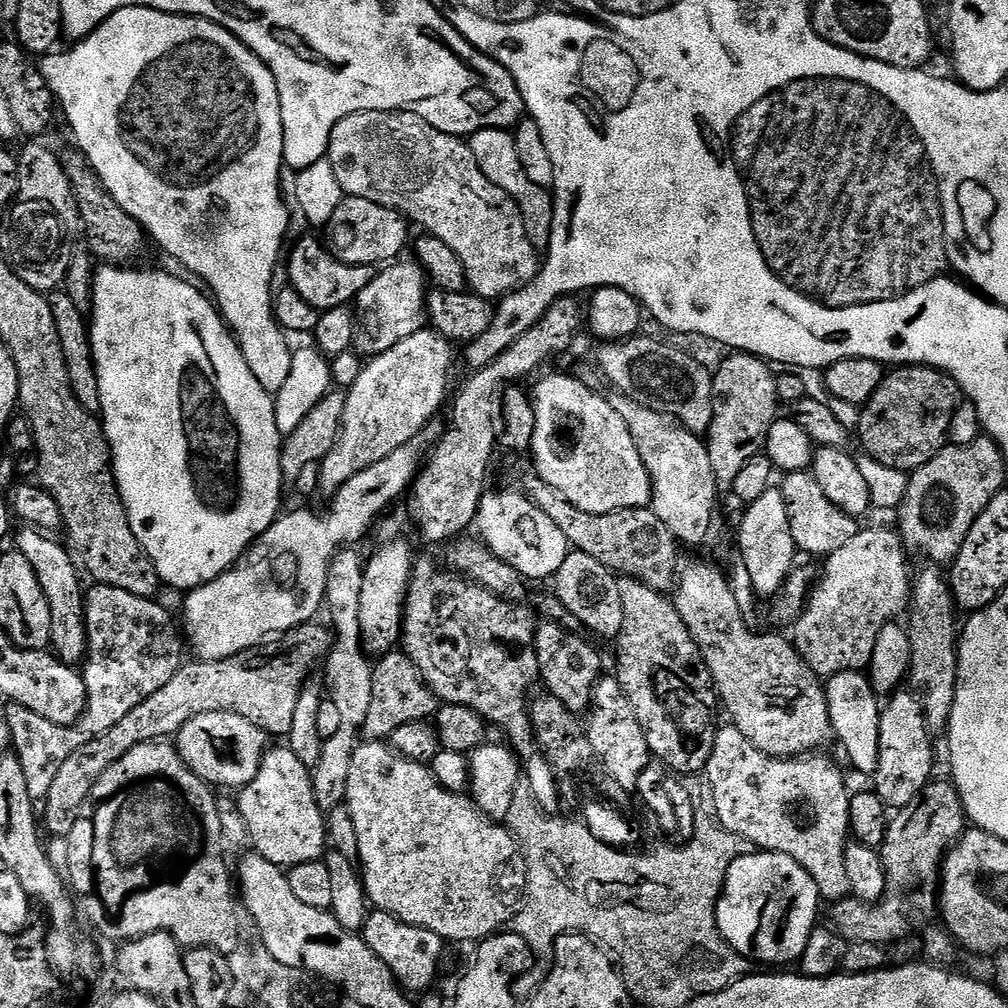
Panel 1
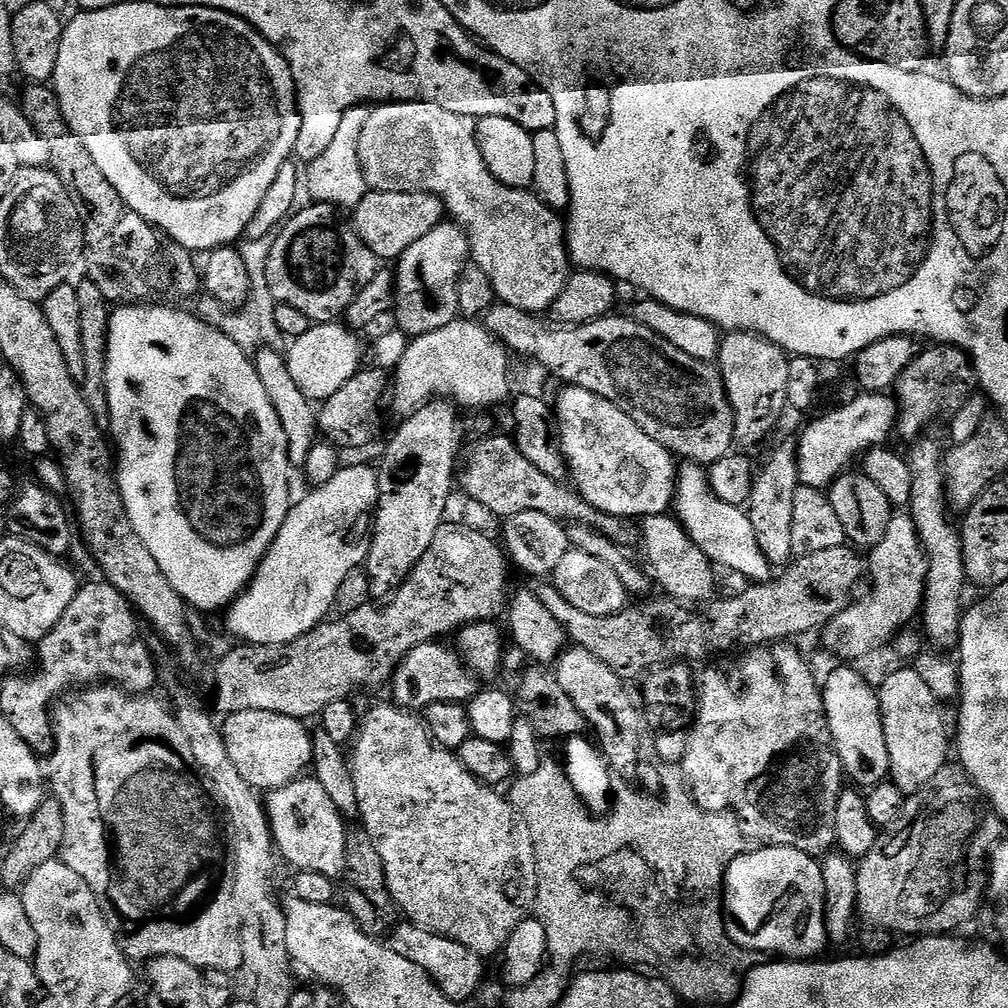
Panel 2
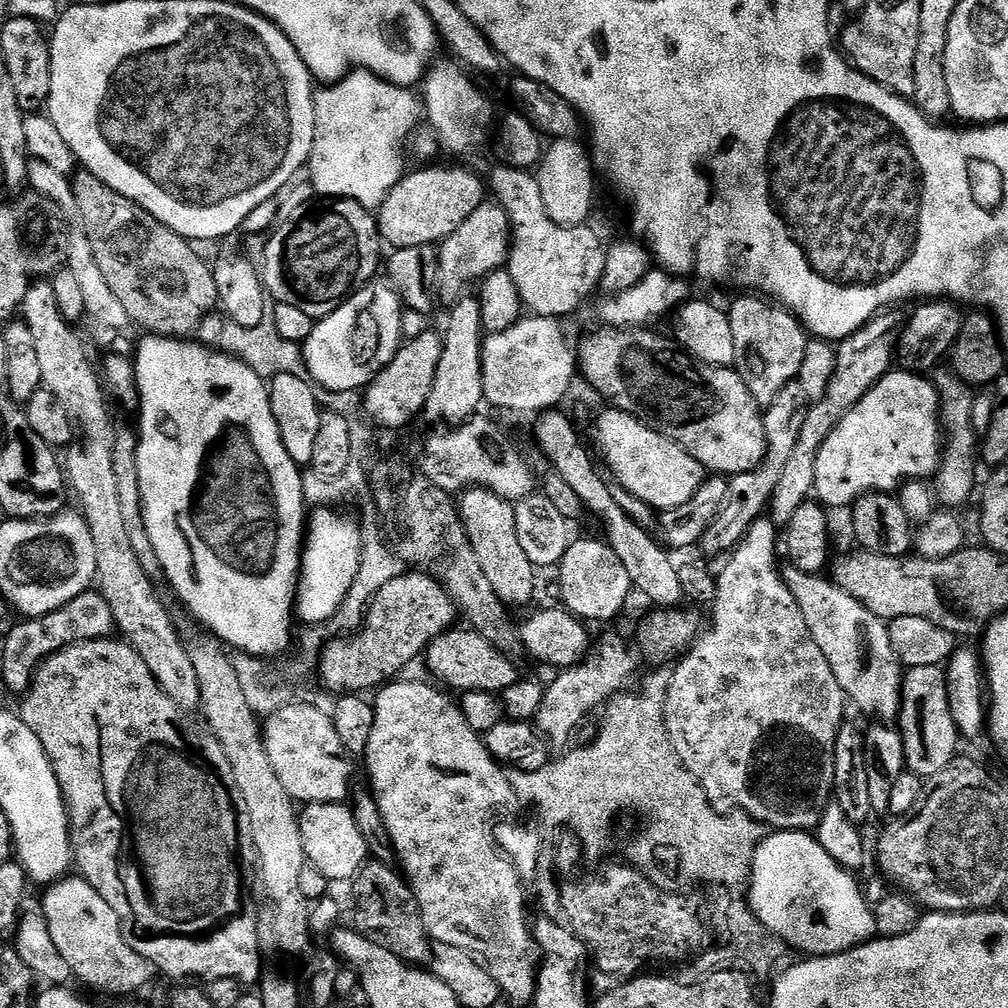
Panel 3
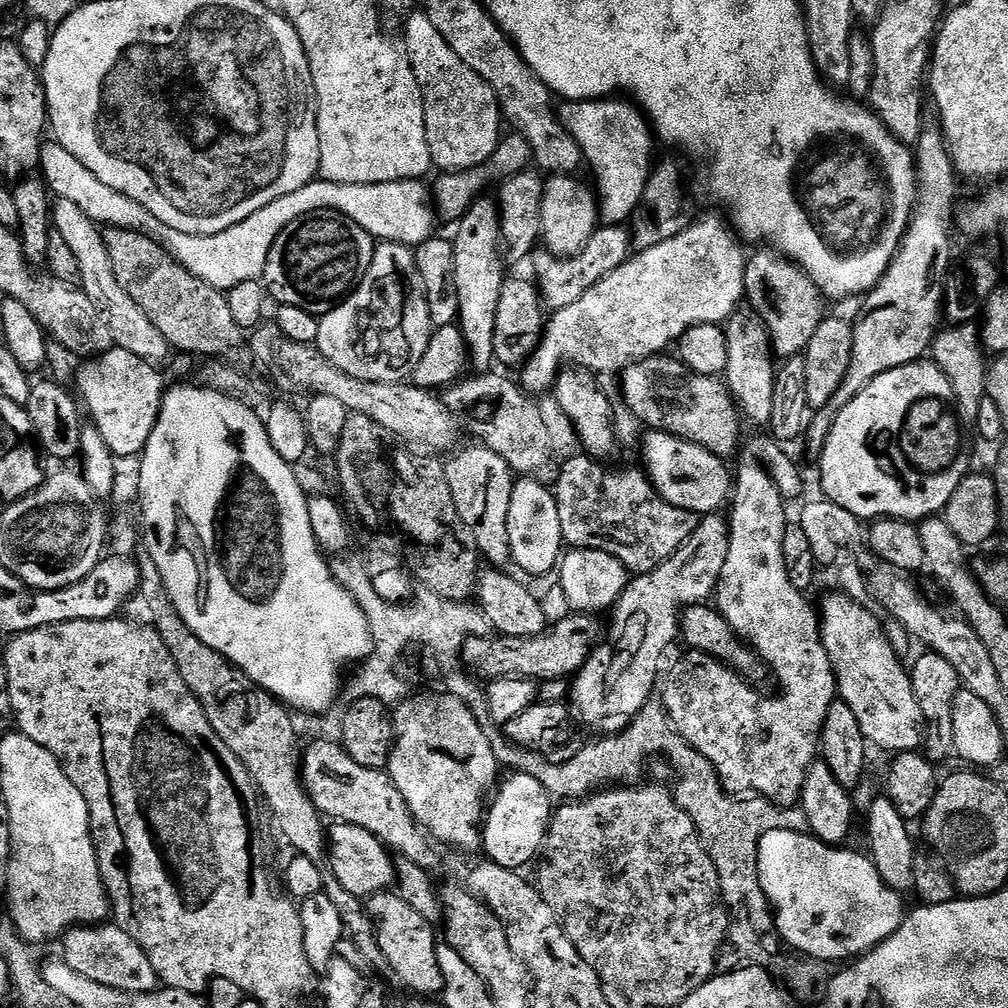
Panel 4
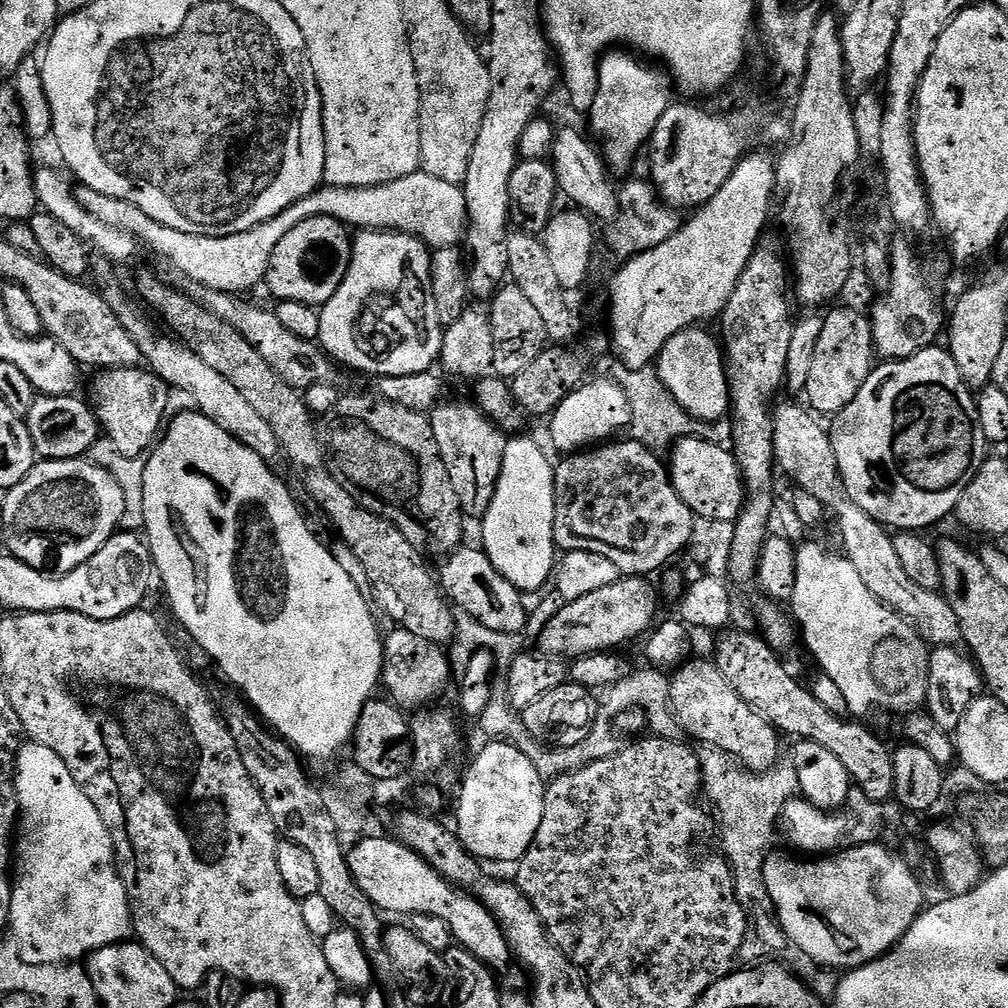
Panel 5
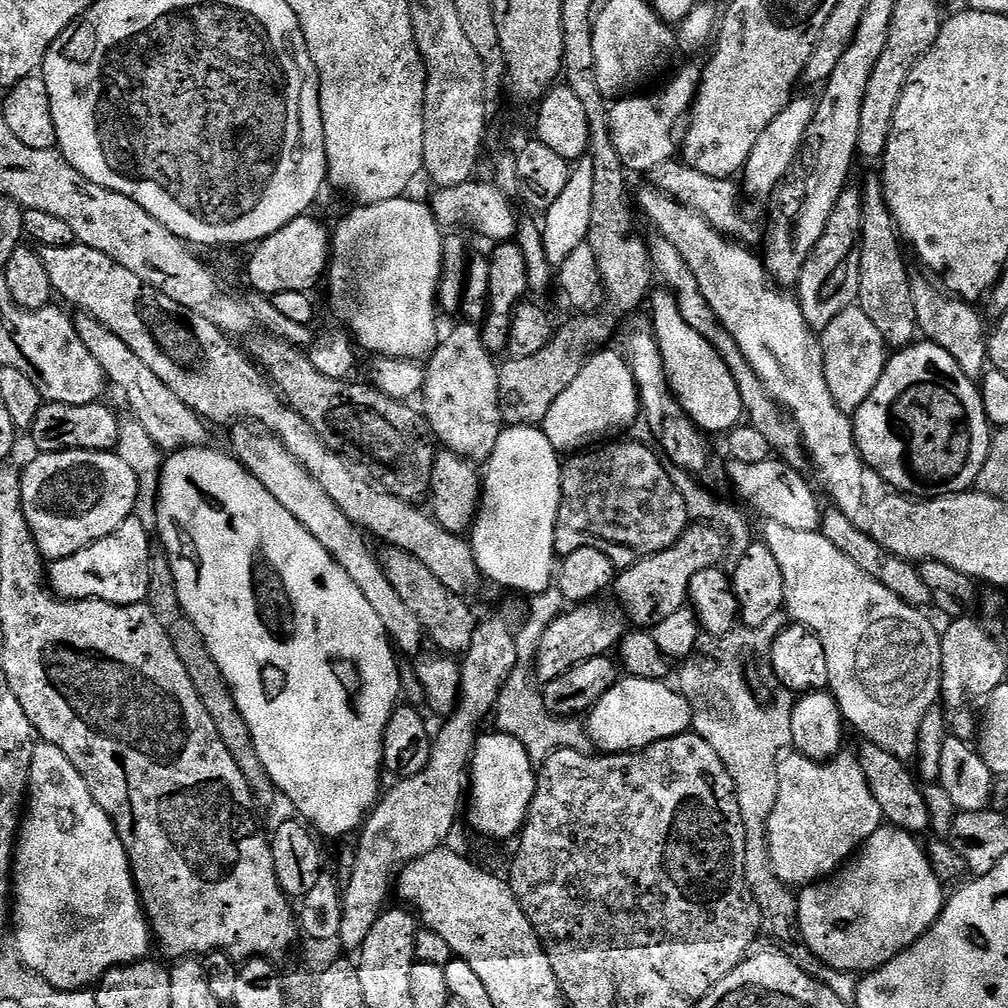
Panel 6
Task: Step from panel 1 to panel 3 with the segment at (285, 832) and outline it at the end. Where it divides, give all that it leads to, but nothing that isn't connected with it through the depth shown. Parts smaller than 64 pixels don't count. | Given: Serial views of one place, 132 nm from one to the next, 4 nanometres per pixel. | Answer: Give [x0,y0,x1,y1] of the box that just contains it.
[299,803,369,882]

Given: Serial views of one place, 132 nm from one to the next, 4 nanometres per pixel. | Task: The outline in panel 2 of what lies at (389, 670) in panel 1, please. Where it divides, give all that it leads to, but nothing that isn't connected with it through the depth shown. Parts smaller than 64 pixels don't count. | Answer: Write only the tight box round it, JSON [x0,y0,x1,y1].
[390,642,478,710]

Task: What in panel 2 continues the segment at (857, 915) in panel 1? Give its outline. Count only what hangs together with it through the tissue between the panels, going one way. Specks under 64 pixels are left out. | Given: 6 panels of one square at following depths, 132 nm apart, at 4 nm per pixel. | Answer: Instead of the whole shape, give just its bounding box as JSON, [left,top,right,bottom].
[856,766,1006,938]

